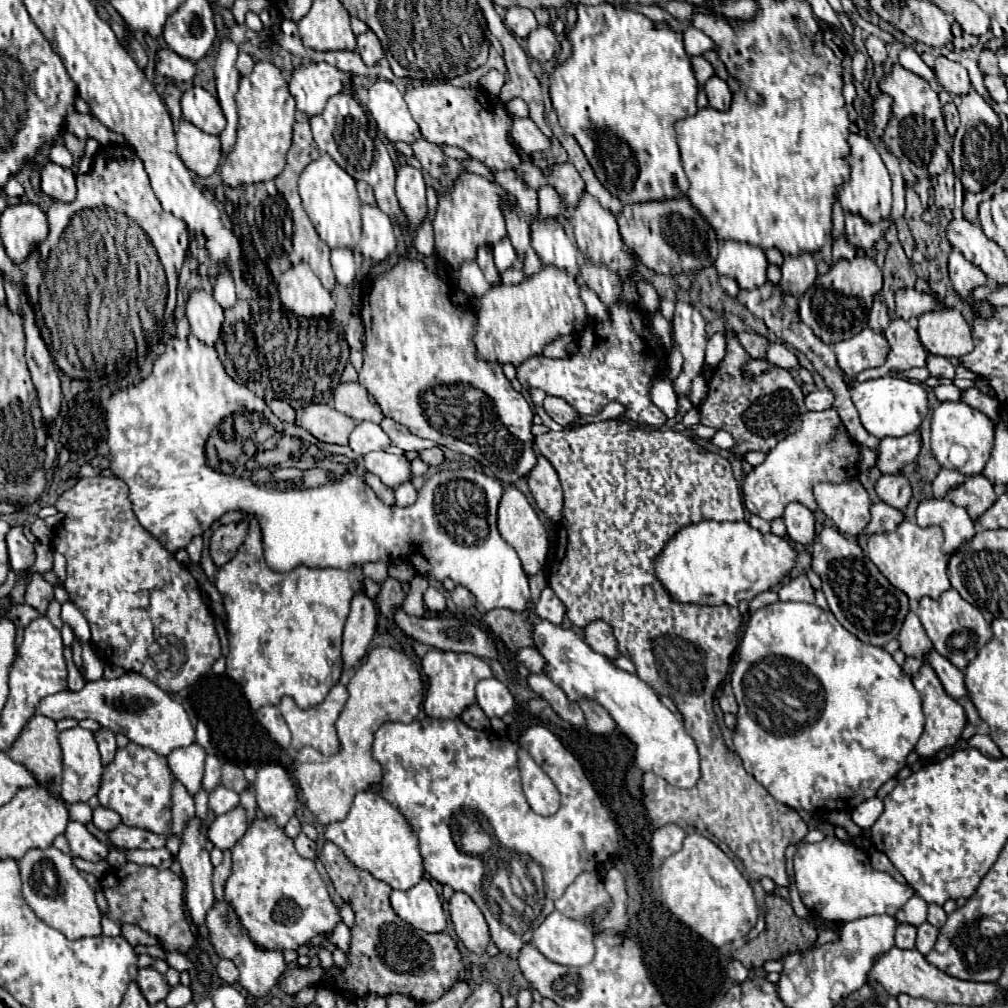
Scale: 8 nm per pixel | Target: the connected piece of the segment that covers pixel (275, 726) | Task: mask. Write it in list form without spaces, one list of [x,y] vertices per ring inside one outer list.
[[[265,705],[257,711],[257,719],[261,723],[261,727],[269,733],[269,737],[281,745],[283,749],[287,749],[291,745],[291,733],[289,727],[285,723],[285,719],[281,717],[279,709],[275,705]]]

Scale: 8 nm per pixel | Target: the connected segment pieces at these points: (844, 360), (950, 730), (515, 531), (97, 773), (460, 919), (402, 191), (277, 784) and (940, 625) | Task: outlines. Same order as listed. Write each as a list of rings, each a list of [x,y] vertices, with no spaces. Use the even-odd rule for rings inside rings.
[[[871,327],[863,329],[859,335],[837,343],[835,347],[837,363],[853,381],[853,377],[871,367],[881,367],[889,355],[889,343],[883,333],[873,331]]]
[[[927,663],[919,669],[917,675],[913,675],[913,685],[915,685],[915,689],[921,693],[923,713],[925,713],[925,729],[923,729],[923,735],[921,735],[921,739],[919,739],[917,747],[915,747],[915,751],[917,751],[919,757],[931,757],[931,755],[935,755],[939,749],[953,747],[953,745],[959,741],[961,731],[963,731],[963,727],[965,727],[965,723],[967,723],[967,717],[965,717],[963,707],[961,707],[955,699],[951,699],[951,697],[945,693],[941,681],[937,679],[935,671],[933,671]]]
[[[513,485],[505,487],[505,491],[503,491],[503,497],[501,497],[501,503],[499,503],[497,527],[499,527],[501,537],[517,551],[517,555],[519,555],[519,559],[523,563],[525,573],[527,575],[537,575],[543,569],[545,559],[547,559],[547,551],[549,551],[547,531],[541,525],[541,521],[539,521],[537,513],[533,511],[531,503],[527,501],[527,497],[519,489],[515,489]]]
[[[73,727],[73,729],[59,733],[59,743],[63,749],[63,783],[59,787],[61,799],[69,805],[77,803],[77,801],[87,801],[89,797],[93,797],[97,793],[99,783],[101,783],[101,775],[103,775],[103,765],[101,765],[97,741],[91,731],[81,729],[81,727]]]
[[[455,893],[449,901],[449,917],[459,941],[473,953],[485,953],[491,941],[489,929],[479,907],[465,893]]]
[[[403,165],[397,171],[395,183],[397,199],[413,227],[419,227],[427,215],[427,197],[425,197],[425,179],[423,173],[413,165]]]
[[[281,765],[259,767],[253,789],[257,807],[263,815],[273,817],[273,821],[283,829],[297,811],[297,791],[287,775],[287,769]]]
[[[955,589],[945,591],[939,599],[923,597],[919,601],[917,615],[919,615],[935,651],[941,653],[943,657],[947,657],[961,671],[969,665],[969,661],[975,659],[977,651],[993,637],[991,625],[983,619],[981,611],[977,611],[973,605],[969,605]]]

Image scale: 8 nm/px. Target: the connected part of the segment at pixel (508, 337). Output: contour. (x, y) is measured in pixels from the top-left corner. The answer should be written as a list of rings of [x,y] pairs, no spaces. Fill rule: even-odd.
[[[553,265],[545,267],[541,273],[533,275],[527,281],[521,281],[519,285],[497,285],[491,287],[479,301],[475,307],[475,315],[477,315],[477,323],[475,323],[475,333],[473,333],[473,345],[477,351],[477,357],[483,361],[497,361],[499,365],[515,365],[519,367],[523,361],[527,361],[529,357],[541,355],[543,347],[553,341],[557,335],[572,335],[576,328],[585,323],[588,317],[585,316],[584,303],[580,297],[580,290],[575,283],[575,279],[567,273],[561,271]]]

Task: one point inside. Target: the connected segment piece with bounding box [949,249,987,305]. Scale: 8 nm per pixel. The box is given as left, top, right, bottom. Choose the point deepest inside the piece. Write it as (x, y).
(965, 278)

